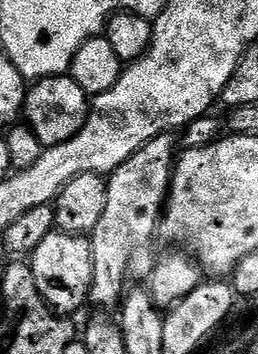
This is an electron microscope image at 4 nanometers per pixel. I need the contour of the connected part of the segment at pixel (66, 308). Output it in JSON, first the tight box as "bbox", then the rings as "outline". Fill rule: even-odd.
{"bbox":[30,231,94,315],"outline":[[[53,231],[38,243],[38,247],[30,255],[30,264],[38,289],[44,302],[61,315],[73,315],[85,304],[89,304],[92,296],[92,280],[94,279],[94,255],[92,242],[87,236],[79,233],[62,233]]]}

